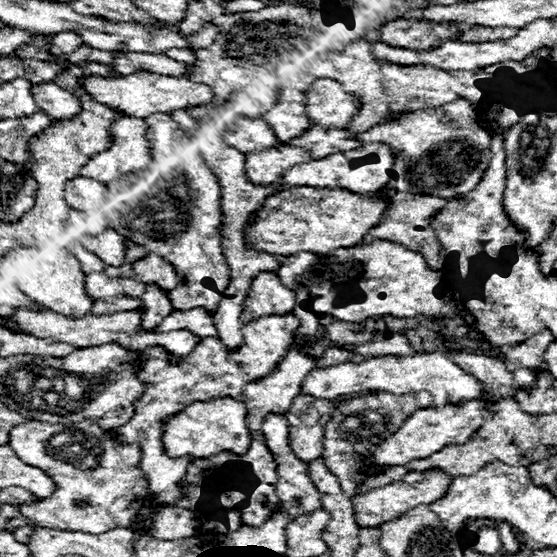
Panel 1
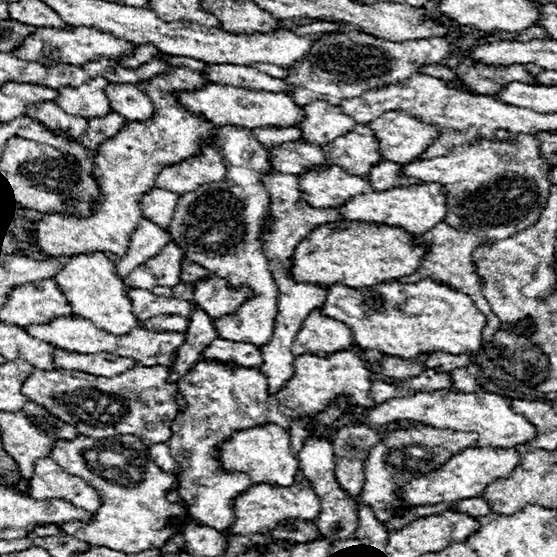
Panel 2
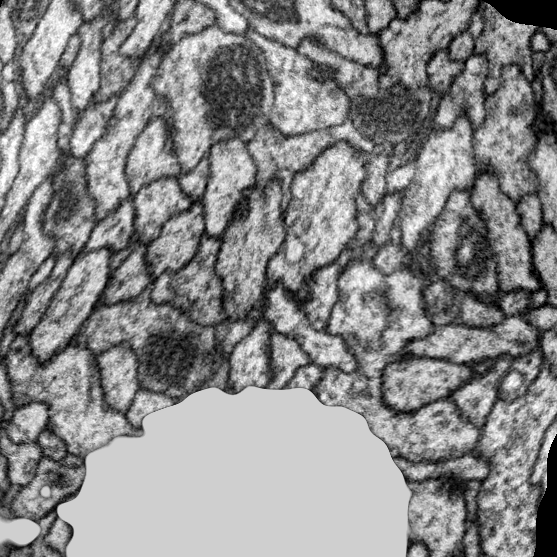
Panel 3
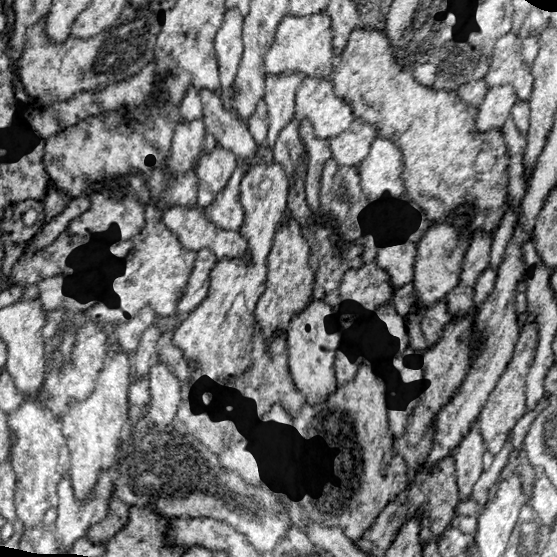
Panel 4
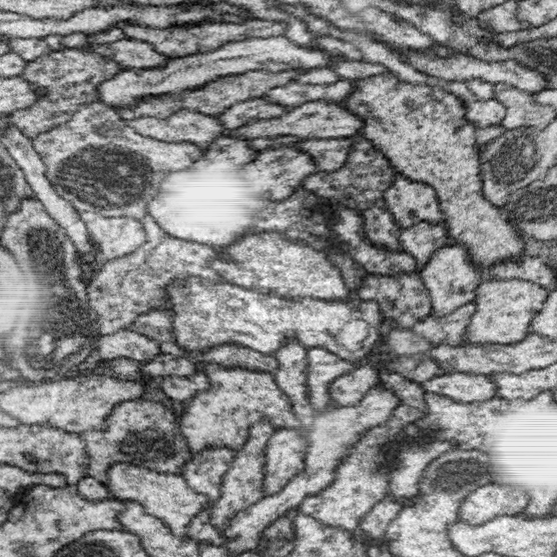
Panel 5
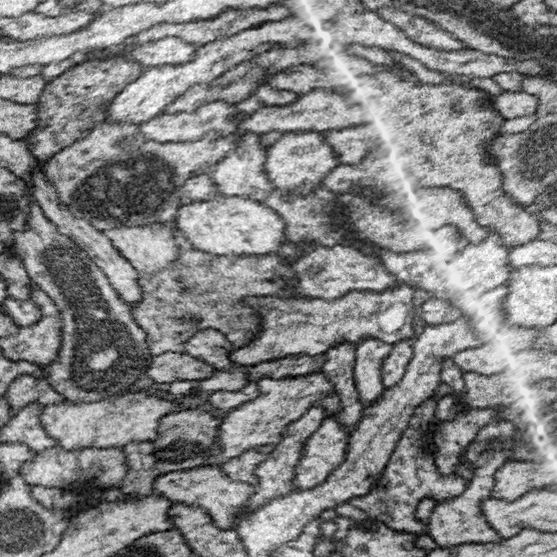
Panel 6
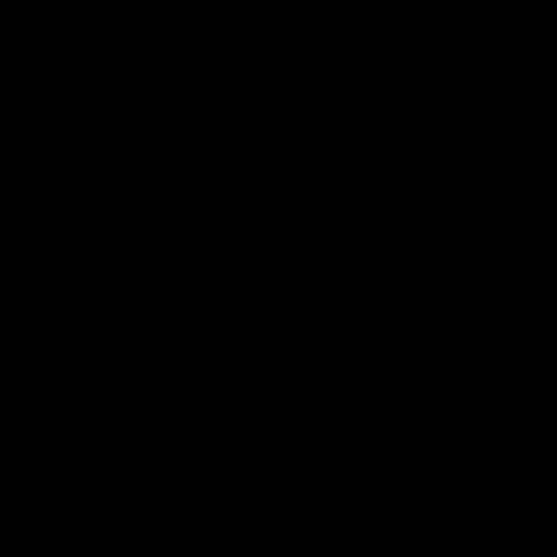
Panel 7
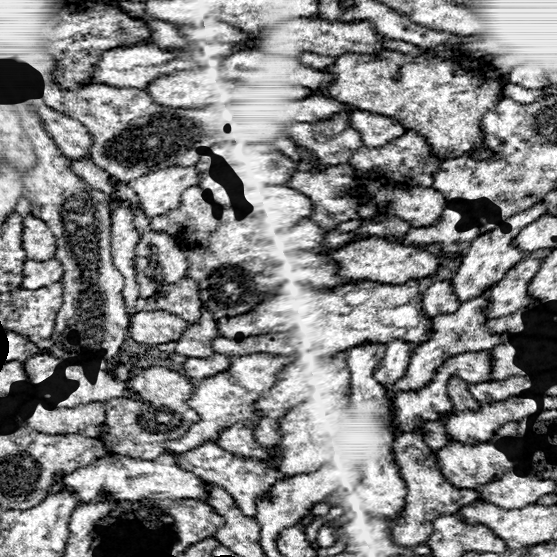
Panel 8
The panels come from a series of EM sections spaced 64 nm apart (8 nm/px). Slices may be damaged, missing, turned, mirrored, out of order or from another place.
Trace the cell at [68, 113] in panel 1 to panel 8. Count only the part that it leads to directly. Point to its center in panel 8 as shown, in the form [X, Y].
[530, 76]

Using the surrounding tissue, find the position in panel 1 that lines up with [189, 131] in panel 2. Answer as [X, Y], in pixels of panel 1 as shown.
[112, 122]

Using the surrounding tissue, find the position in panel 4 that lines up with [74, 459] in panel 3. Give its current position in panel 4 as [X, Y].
[445, 78]

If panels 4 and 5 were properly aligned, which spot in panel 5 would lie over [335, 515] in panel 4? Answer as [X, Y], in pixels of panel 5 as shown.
[57, 168]

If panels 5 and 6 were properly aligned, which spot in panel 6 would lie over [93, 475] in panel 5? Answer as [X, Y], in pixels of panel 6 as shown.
[136, 483]

